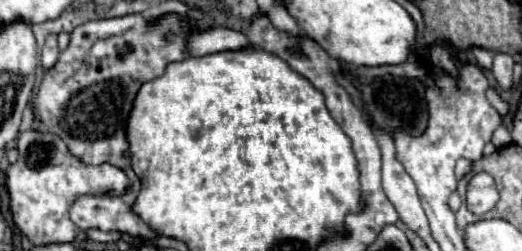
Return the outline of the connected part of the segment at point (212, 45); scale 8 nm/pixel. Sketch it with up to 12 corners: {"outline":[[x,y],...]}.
{"outline":[[215,26],[193,32],[187,52],[205,56],[249,46],[243,32]]}

